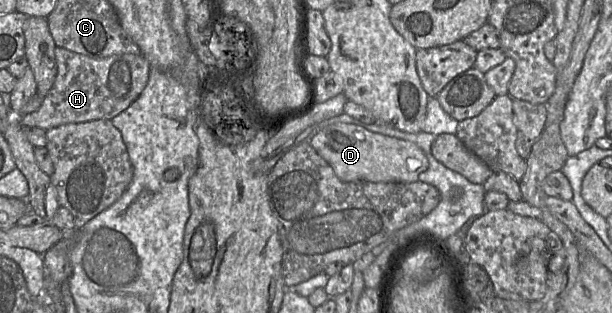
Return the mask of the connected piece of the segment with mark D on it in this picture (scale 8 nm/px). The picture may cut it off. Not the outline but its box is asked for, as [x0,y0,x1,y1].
[310,122,428,183]

